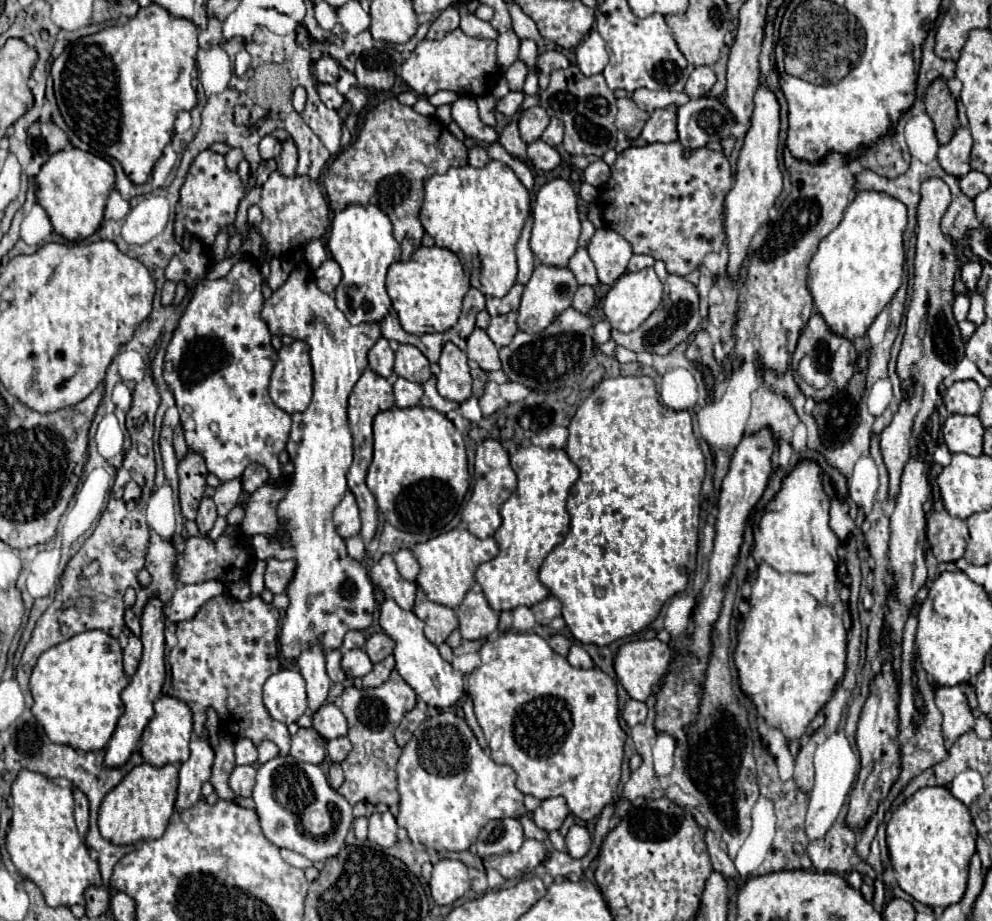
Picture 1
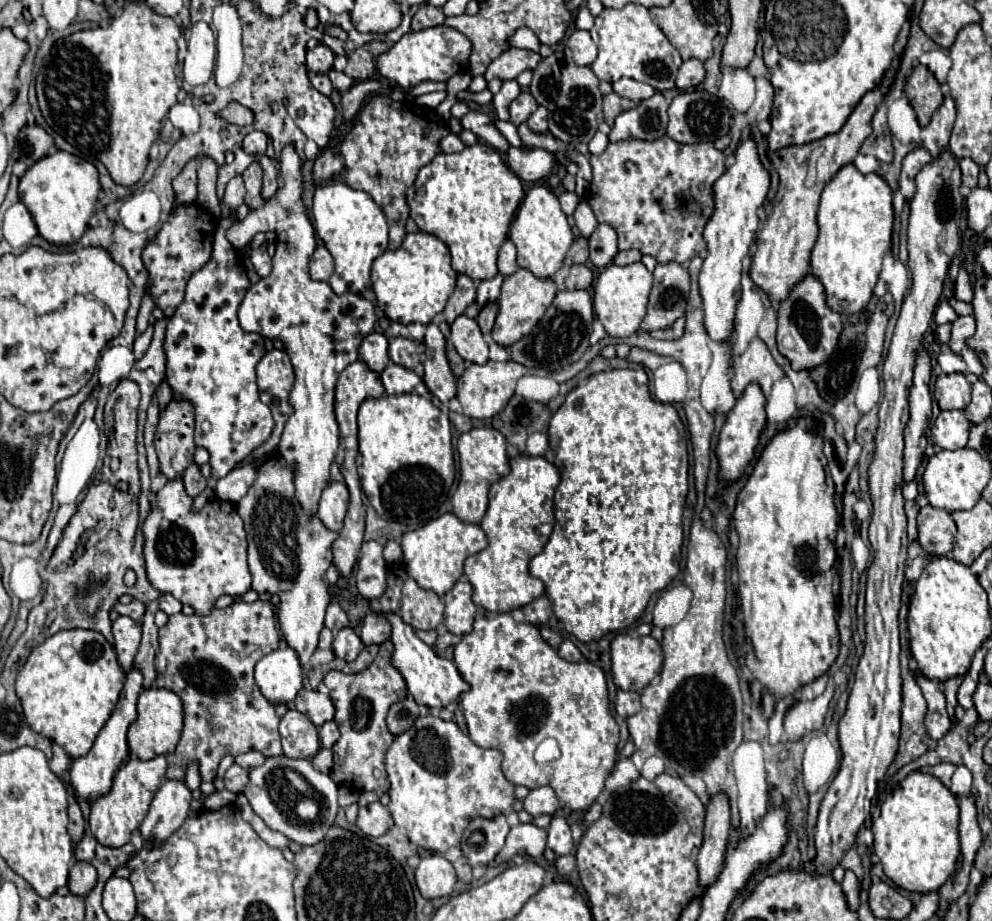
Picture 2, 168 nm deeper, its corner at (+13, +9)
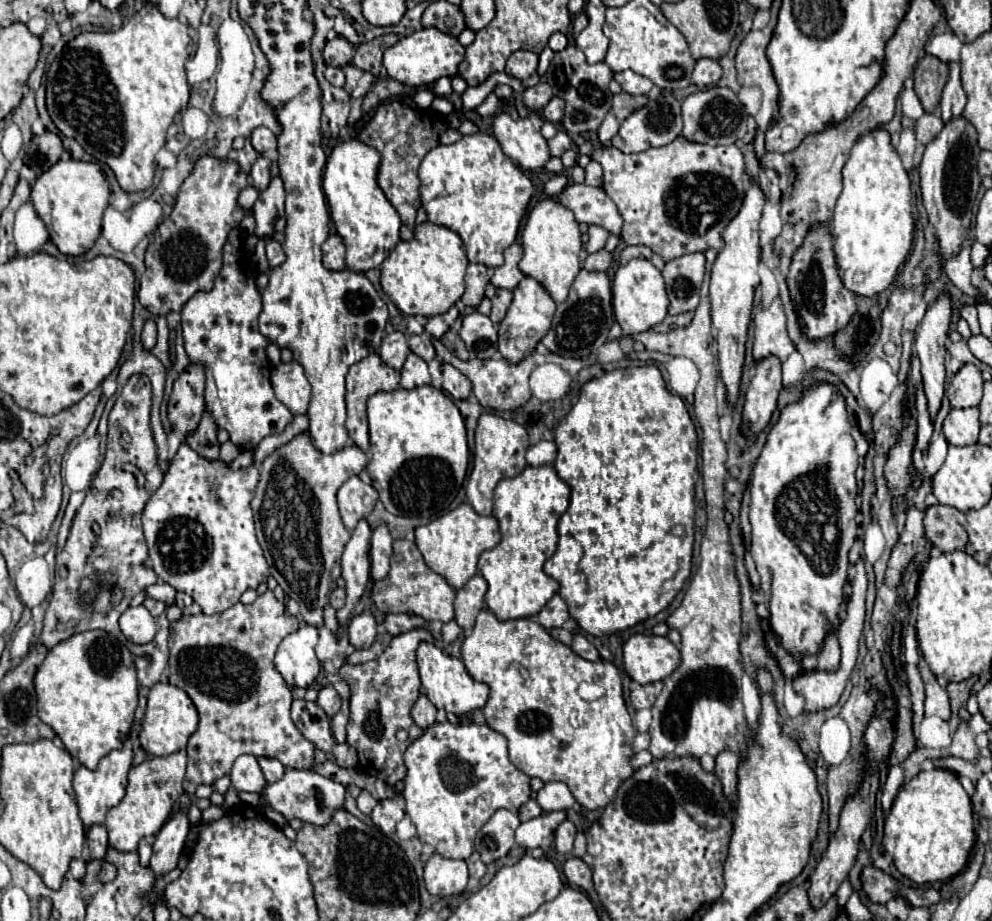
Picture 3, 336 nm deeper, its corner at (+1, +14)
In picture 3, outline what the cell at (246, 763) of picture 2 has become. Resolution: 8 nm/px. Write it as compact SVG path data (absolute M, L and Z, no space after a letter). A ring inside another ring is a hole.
M260 756L260 758L258 758L258 764L260 764L260 768L262 768L262 772L264 772L264 776L266 776L268 782L274 782L274 778L282 778L284 766L282 766L280 760Z

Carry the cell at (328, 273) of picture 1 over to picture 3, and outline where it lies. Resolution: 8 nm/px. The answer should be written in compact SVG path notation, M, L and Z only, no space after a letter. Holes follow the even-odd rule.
M332 234L324 246L322 246L322 252L324 252L324 268L328 270L346 270L346 264L344 264L344 254L346 254L346 246L342 242L342 238L338 234Z

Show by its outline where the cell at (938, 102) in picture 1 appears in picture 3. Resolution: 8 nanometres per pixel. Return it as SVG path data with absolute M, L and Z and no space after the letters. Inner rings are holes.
M926 54L914 70L914 92L918 94L928 114L932 114L938 108L946 82L948 82L948 64Z

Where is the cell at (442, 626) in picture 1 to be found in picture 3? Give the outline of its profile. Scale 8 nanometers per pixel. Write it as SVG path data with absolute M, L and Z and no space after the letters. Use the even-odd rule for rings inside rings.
M394 540L394 554L392 554L392 558L390 558L390 564L392 564L392 568L390 568L388 578L384 578L382 582L374 582L374 588L372 588L372 600L374 600L374 604L376 604L378 610L382 610L382 612L386 612L386 614L388 614L388 612L416 614L416 616L424 618L426 622L434 622L434 620L450 622L450 620L454 620L454 608L452 608L454 598L456 598L454 588L448 586L448 582L446 582L442 576L434 574L434 572L426 566L426 562L424 562L424 558L422 558L422 554L420 554L420 550L418 550L418 546L416 546L414 542L408 542L408 540Z

